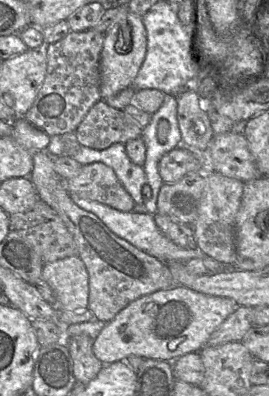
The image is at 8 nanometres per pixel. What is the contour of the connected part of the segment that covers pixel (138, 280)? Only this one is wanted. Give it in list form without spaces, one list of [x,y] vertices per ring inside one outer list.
[[[35,151],[30,180],[41,200],[62,219],[71,233],[89,277],[88,309],[94,319],[111,321],[123,308],[137,298],[158,290],[173,287],[174,279],[167,264],[149,255],[127,240],[113,233],[100,218],[76,205],[55,172],[46,151]]]

